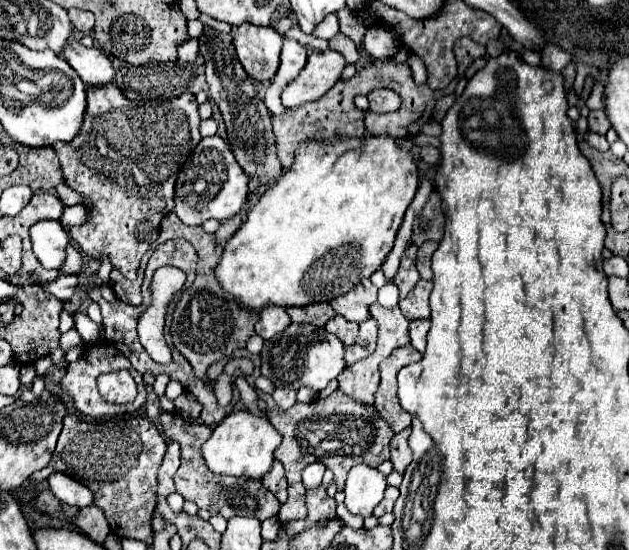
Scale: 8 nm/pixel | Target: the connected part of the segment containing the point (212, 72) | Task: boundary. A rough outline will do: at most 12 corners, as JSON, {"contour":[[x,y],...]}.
{"contour":[[205,26],[199,52],[239,166],[281,176],[271,114],[231,34]]}

